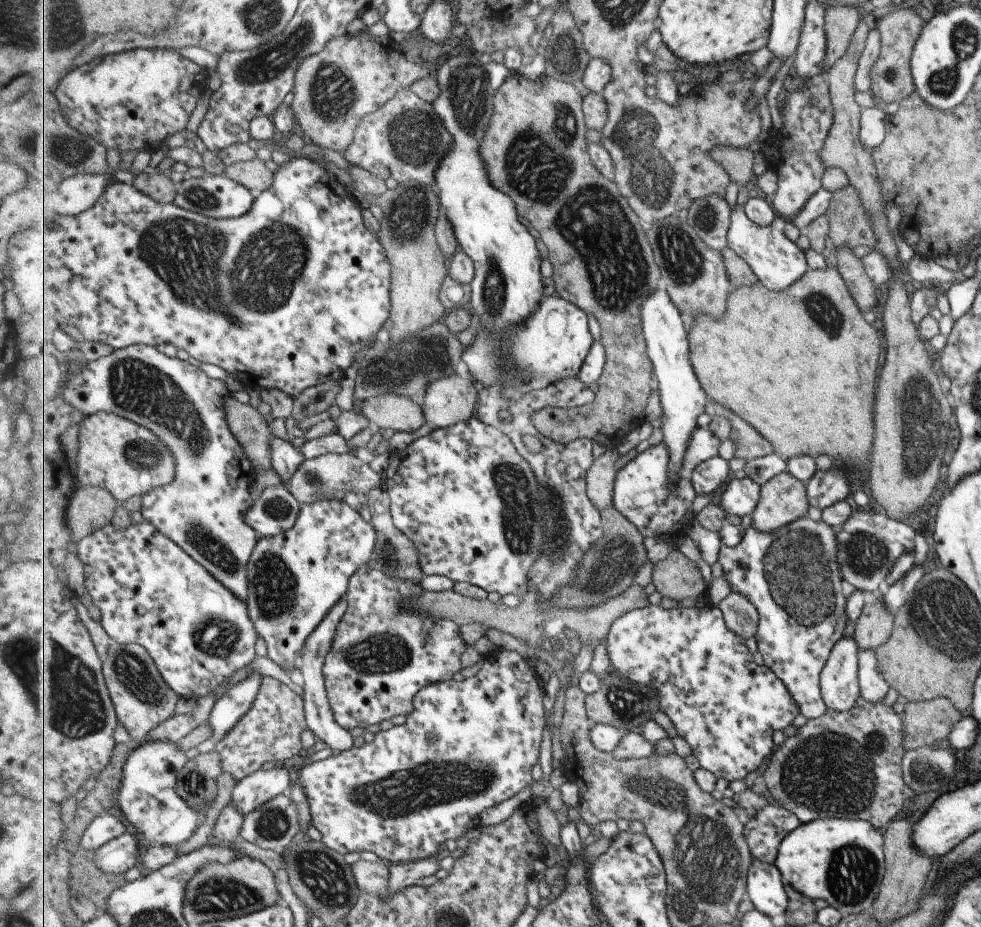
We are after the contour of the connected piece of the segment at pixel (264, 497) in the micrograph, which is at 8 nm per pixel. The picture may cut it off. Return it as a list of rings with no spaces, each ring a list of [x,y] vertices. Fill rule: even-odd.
[[[283,484],[267,487],[258,500],[255,500],[252,507],[244,514],[244,522],[256,530],[259,537],[275,537],[276,535],[288,532],[295,527],[302,506],[293,496],[290,490]]]

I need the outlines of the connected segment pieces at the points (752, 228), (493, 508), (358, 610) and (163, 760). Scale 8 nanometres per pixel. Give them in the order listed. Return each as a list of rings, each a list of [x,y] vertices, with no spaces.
[[[736,205],[730,220],[728,246],[749,264],[759,278],[760,284],[769,291],[781,293],[801,279],[808,267],[804,260],[804,252],[785,236],[788,220],[778,217],[770,226],[761,227],[747,217],[743,205]]]
[[[473,415],[467,421],[447,428],[433,430],[428,435],[415,439],[411,444],[401,450],[388,451],[388,467],[383,472],[383,487],[389,492],[391,498],[391,516],[395,528],[400,529],[407,537],[416,542],[418,566],[424,575],[444,575],[453,582],[467,582],[480,587],[487,593],[496,592],[502,596],[515,595],[518,598],[530,590],[530,571],[534,563],[544,552],[546,542],[546,518],[544,516],[544,497],[540,488],[540,481],[531,468],[531,464],[519,454],[515,444],[509,436],[493,426],[483,424],[477,416]]]
[[[362,567],[352,577],[347,594],[348,610],[338,625],[332,650],[326,656],[323,668],[324,682],[335,721],[346,730],[375,726],[393,716],[414,712],[413,698],[432,683],[447,681],[463,668],[462,657],[468,645],[461,636],[459,624],[453,620],[435,621],[412,611],[403,611],[400,606],[409,598],[421,595],[417,582],[404,580],[383,573],[379,567]]]
[[[152,741],[135,748],[125,766],[124,779],[117,794],[118,806],[137,831],[137,836],[141,835],[152,847],[159,845],[169,849],[183,844],[203,819],[203,815],[190,808],[176,790],[179,772],[187,764],[187,756],[178,750],[177,743]]]

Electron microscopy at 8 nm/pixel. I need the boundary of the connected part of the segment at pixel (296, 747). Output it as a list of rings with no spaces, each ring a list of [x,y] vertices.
[[[263,678],[253,707],[228,736],[216,744],[216,752],[221,756],[222,770],[239,782],[257,773],[265,762],[278,762],[305,754],[301,744],[301,732],[305,728],[308,728],[308,723],[304,698],[277,678]]]

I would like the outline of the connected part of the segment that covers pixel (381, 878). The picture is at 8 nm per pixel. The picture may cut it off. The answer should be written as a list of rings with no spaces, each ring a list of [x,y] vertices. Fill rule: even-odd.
[[[359,860],[352,865],[352,872],[358,888],[363,893],[382,894],[389,881],[389,864],[382,860],[377,863]]]

